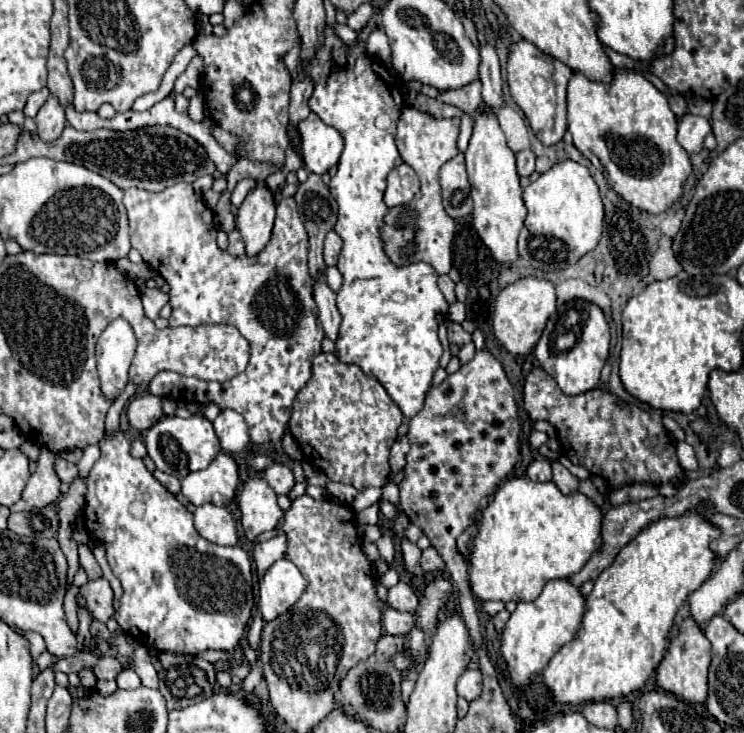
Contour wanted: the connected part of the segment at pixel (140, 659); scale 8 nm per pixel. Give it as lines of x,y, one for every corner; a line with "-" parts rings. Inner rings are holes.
138,646
134,656
132,656
132,660
134,660
134,670
140,676
142,684
148,686
148,688
158,688
158,674
156,674
152,662
150,662
148,648
146,646

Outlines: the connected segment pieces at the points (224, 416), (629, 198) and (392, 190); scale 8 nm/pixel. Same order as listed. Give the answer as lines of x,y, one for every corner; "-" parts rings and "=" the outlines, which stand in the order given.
222,410
214,420
214,430
224,452
240,452
250,442
246,422
234,410
=
616,70
610,84
600,84
574,72
568,84
568,130
574,138
574,146
584,158
588,158
598,170
606,174
608,184
634,208
642,208
650,214
662,214
678,204
682,198
682,186
692,174
688,152
676,140
676,116
668,106
668,98
656,90
644,76
628,70
=
400,164
396,166
390,174
388,174
388,186
384,192
384,202
392,208
392,206
402,206
408,204
414,194
418,192
420,182
418,176
414,174
414,170
408,164

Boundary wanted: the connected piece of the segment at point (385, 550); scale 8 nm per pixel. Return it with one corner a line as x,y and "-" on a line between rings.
383,532
383,535
375,542
375,544
379,549
381,558
388,564
392,564
396,554
393,538
389,534

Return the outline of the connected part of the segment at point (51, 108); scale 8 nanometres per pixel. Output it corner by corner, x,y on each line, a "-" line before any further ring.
50,96
46,100
46,104
40,108
40,112
36,114
36,126
38,126
38,136
42,142
54,142
64,126
66,126
66,116
62,106
58,104
58,100
54,96

